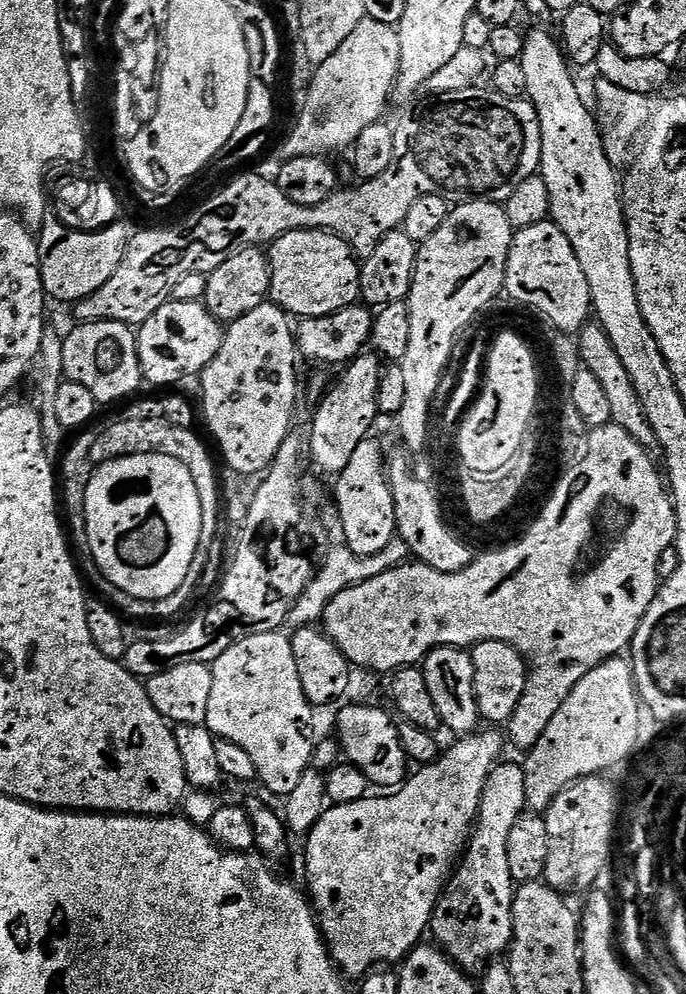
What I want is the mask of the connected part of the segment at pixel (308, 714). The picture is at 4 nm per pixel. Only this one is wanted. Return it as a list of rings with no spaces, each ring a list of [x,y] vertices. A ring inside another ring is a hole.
[[[283,631],[270,634],[254,634],[241,640],[233,640],[228,649],[210,667],[210,706],[206,706],[204,724],[217,740],[229,740],[240,746],[250,756],[256,767],[259,783],[265,784],[274,794],[288,798],[302,782],[314,760],[312,740],[313,705],[308,703],[302,682],[298,679],[298,666],[294,663],[291,639]]]

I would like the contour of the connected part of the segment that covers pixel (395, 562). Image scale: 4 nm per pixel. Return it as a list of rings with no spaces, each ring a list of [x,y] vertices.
[[[399,538],[392,540],[385,550],[372,556],[358,556],[350,551],[347,545],[338,544],[338,546],[329,550],[325,560],[324,569],[320,569],[310,579],[303,595],[300,596],[297,603],[292,607],[291,614],[288,616],[287,625],[292,628],[309,627],[317,623],[325,612],[326,606],[344,589],[350,589],[354,585],[368,581],[370,578],[378,577],[390,569],[398,568],[401,564],[407,563],[410,553],[407,544]]]

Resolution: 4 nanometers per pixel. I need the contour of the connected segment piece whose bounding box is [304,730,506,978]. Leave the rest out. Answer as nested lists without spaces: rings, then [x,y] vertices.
[[[481,731],[479,734],[469,734],[457,739],[456,745],[448,753],[445,751],[432,763],[417,767],[399,789],[391,794],[378,794],[382,796],[374,797],[375,795],[373,795],[371,798],[359,800],[353,804],[332,804],[325,807],[321,811],[316,825],[306,834],[306,840],[308,840],[308,845],[304,848],[304,868],[308,871],[306,892],[310,897],[312,910],[316,914],[316,923],[320,925],[320,935],[324,937],[324,943],[328,946],[328,954],[332,958],[332,963],[345,977],[363,978],[377,966],[387,965],[387,960],[403,961],[404,957],[423,941],[420,939],[426,936],[429,931],[432,923],[432,911],[435,910],[436,904],[440,901],[440,894],[446,887],[446,881],[457,867],[464,849],[468,847],[468,841],[476,823],[476,815],[480,812],[482,790],[486,786],[488,775],[493,768],[501,763],[502,757],[500,755],[504,752],[504,744],[506,748],[505,737],[501,733],[501,737],[496,733],[499,731],[488,731],[492,732],[482,733],[483,731]]]

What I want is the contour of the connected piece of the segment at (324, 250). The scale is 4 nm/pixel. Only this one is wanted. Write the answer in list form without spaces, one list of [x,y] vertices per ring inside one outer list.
[[[299,228],[273,240],[266,255],[272,271],[271,303],[293,317],[329,316],[360,300],[360,264],[352,247],[332,232]]]

